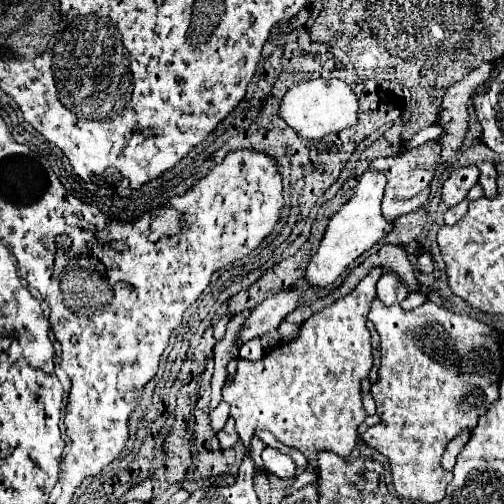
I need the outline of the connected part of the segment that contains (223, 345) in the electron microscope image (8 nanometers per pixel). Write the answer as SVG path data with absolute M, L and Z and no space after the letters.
M244 310L229 322L224 338L214 348L214 372L211 380L210 411L214 410L222 400L221 389L227 378L227 365L239 357L237 336L243 324L250 315L251 310Z

